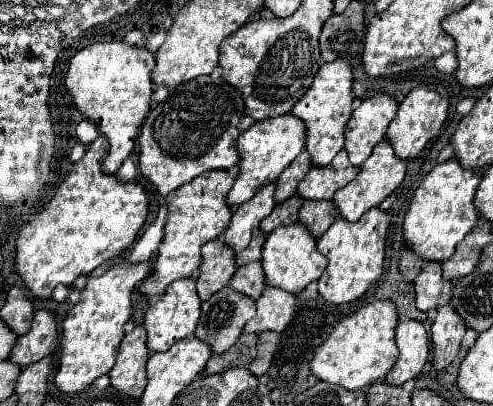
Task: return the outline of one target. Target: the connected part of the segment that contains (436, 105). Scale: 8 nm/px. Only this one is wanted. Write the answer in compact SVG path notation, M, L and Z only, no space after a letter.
M416 86L414 90L408 92L404 102L398 108L396 118L388 126L388 142L392 144L394 152L400 158L414 158L418 156L426 144L442 130L446 118L448 118L448 106L450 106L450 96L442 96L438 90L428 88L428 86Z

